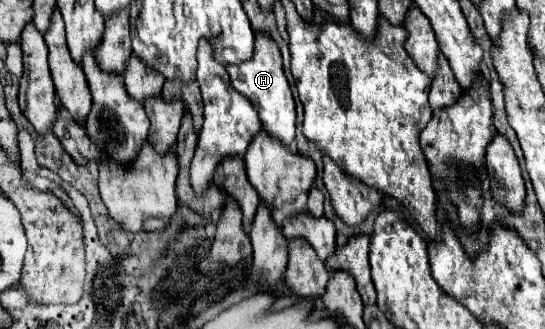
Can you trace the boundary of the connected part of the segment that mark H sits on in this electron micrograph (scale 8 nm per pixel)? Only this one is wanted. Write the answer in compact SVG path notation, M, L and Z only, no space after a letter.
M256 35L256 49L254 49L252 61L246 61L240 65L228 65L226 69L230 73L232 87L244 97L252 99L264 131L290 149L296 133L296 103L282 69L282 57L280 57L278 45L268 35Z

